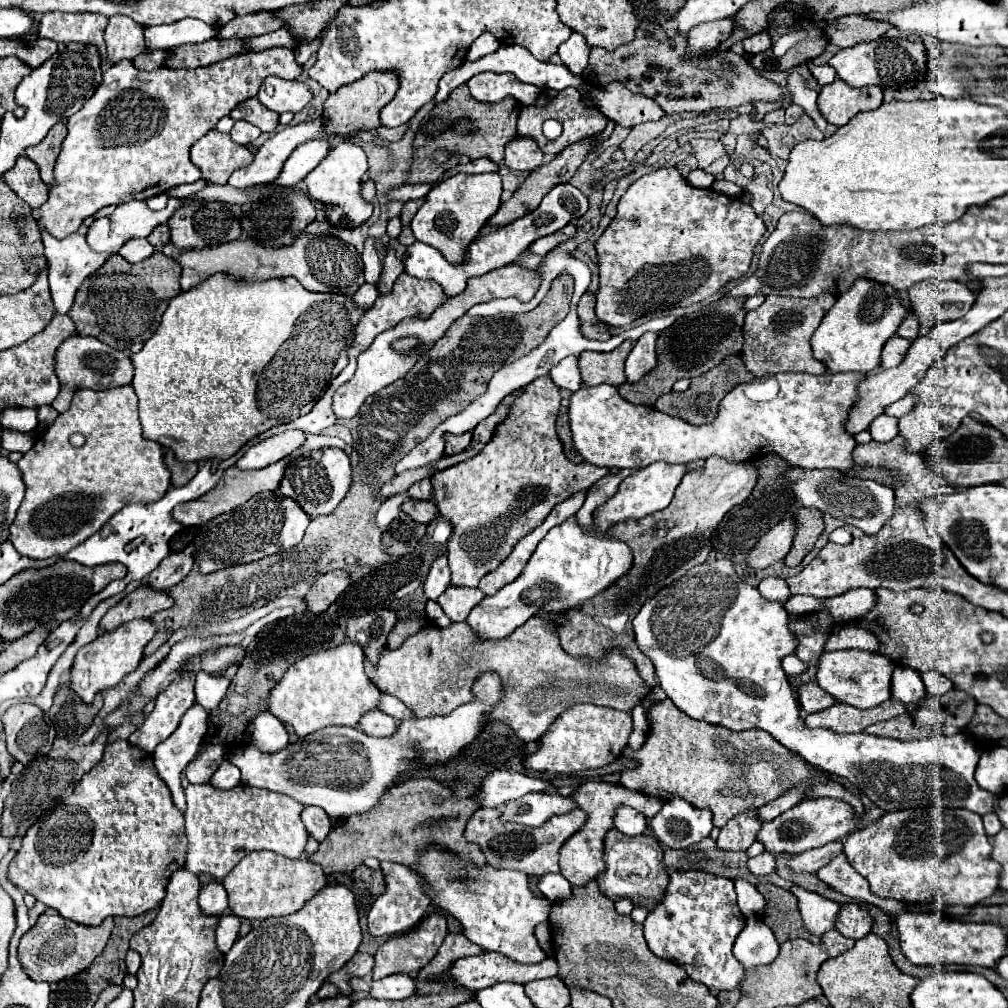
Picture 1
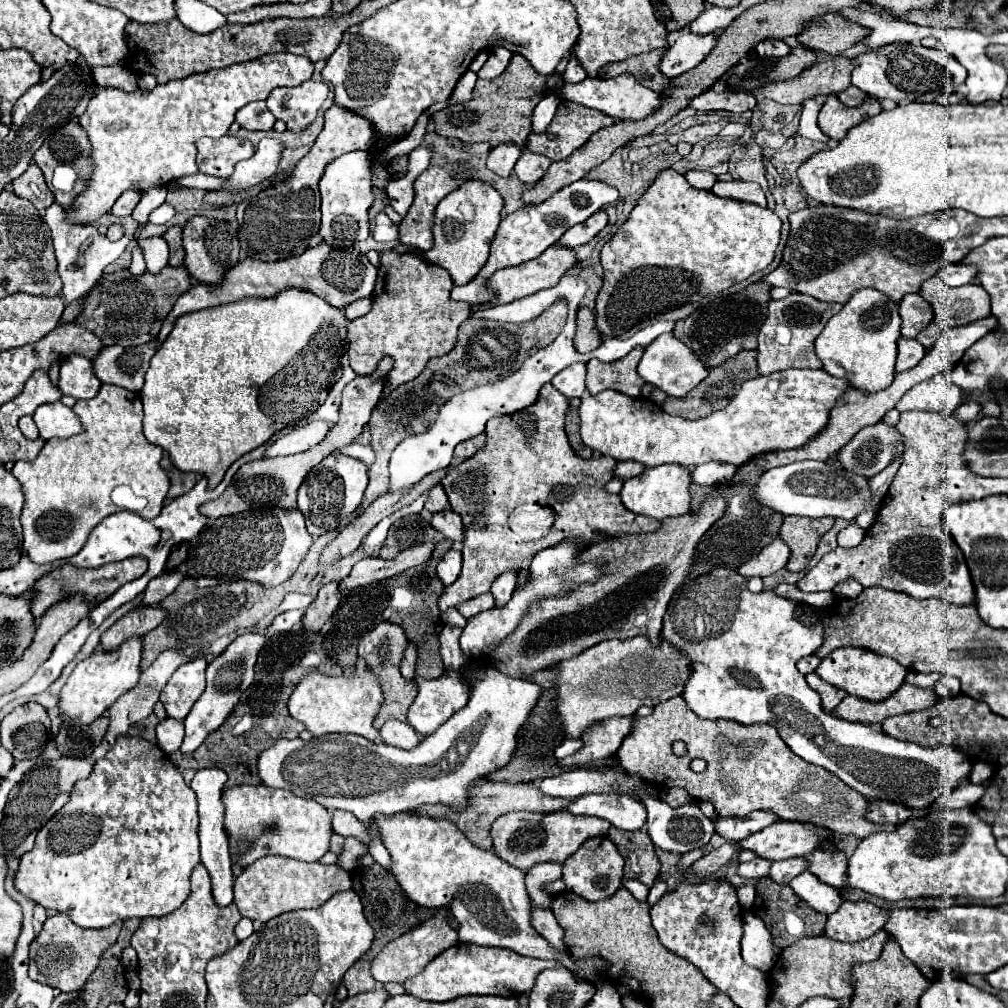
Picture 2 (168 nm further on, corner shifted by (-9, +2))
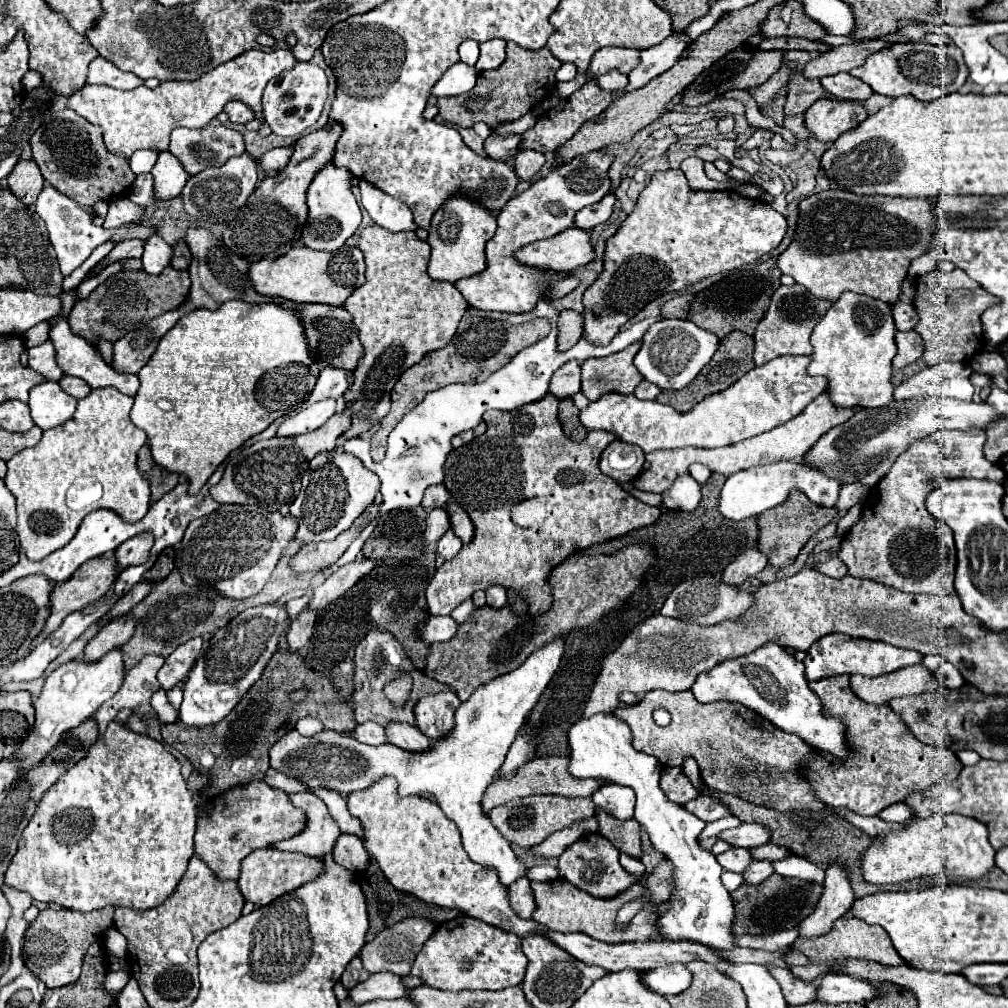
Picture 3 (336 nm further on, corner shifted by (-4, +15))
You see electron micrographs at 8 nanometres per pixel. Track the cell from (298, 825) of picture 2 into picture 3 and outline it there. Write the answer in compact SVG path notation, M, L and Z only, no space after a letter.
M294 793L290 795L290 799L294 805L306 811L308 823L300 835L276 843L276 847L282 851L302 853L316 859L322 859L324 855L332 853L342 831L338 823L330 817L330 811L326 809L324 801L312 793Z

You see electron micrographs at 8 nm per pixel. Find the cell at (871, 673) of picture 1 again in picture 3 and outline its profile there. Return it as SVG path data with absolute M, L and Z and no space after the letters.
M834 633L834 635L826 635L822 637L818 643L814 643L804 659L806 665L806 679L808 681L818 681L824 677L834 677L834 675L854 675L854 673L862 673L868 677L876 677L882 673L892 673L896 669L914 665L922 661L922 653L912 651L912 649L900 649L900 647L892 647L888 643L882 641L868 641L868 639L854 639L842 633Z

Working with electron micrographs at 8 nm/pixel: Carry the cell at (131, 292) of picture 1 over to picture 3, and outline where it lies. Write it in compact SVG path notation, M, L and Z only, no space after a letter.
M166 267L160 275L148 275L146 271L120 271L98 285L98 289L94 289L88 299L76 301L68 315L68 325L74 335L82 335L90 345L96 345L100 339L114 343L138 323L154 319L182 305L188 297L188 289L188 271L176 271L172 267Z

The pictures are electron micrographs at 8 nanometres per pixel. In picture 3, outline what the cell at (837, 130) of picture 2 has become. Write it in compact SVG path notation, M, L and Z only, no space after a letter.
M820 99L804 113L804 125L816 141L834 143L842 133L854 129L868 117L858 101L830 101Z

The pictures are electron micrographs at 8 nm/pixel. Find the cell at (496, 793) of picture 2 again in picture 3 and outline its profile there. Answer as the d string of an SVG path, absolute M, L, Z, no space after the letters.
M538 757L530 763L526 763L522 769L518 769L518 773L514 773L514 777L504 779L504 777L496 777L492 781L492 785L486 789L486 795L482 799L482 807L484 811L492 811L494 807L508 803L512 799L518 797L526 797L526 795L538 795L538 793L550 793L550 795L566 795L566 797L592 797L594 791L598 791L602 785L606 785L604 781L594 781L594 779L576 779L570 777L568 773L568 757Z

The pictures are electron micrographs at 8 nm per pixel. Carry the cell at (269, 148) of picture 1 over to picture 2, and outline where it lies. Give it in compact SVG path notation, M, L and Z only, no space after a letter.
M269 136L263 138L259 142L253 158L243 160L235 166L231 178L227 180L227 188L221 192L209 192L205 196L205 202L207 204L233 204L233 198L237 192L257 186L277 172L283 150L285 150L285 146L277 138L269 138Z

